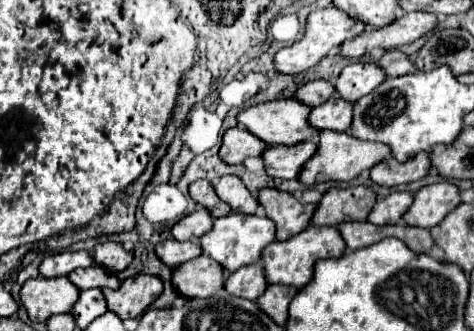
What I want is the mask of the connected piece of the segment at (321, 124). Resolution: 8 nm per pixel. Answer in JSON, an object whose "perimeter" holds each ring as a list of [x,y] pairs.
{"perimeter":[[[334,94],[334,98],[330,98],[328,102],[316,106],[308,120],[318,130],[344,132],[352,126],[352,112],[354,112],[354,104]]]}

